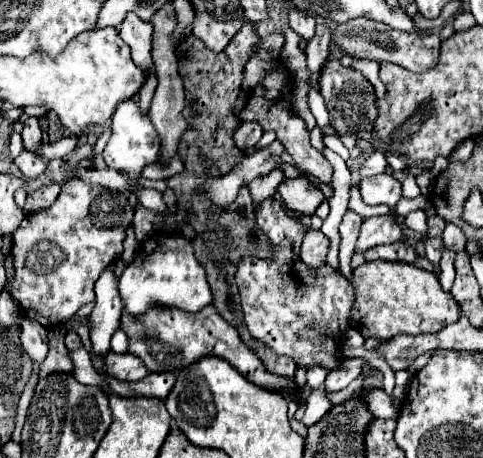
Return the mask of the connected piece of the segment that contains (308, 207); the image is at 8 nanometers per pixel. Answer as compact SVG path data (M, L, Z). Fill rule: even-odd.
M306 176L298 178L284 178L278 186L278 194L282 196L284 204L290 206L290 210L298 212L300 216L314 214L318 204L324 200L322 190L310 182Z

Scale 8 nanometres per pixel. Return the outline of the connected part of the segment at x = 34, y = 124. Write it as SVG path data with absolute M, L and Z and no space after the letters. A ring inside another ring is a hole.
M28 116L28 118L26 118L22 138L24 138L24 148L26 148L26 150L32 150L34 146L38 146L38 144L42 142L42 134L40 134L38 118L34 118L34 116Z

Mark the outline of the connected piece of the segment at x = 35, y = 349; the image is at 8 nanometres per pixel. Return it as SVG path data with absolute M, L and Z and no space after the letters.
M24 318L20 324L20 342L34 364L44 362L48 354L48 336L46 336L46 328L40 322Z

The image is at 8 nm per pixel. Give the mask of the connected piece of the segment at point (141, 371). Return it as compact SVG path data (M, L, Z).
M110 350L110 354L106 354L106 372L118 380L126 380L126 382L134 382L134 380L142 380L148 372L144 368L144 362L134 356L134 354L114 354Z

